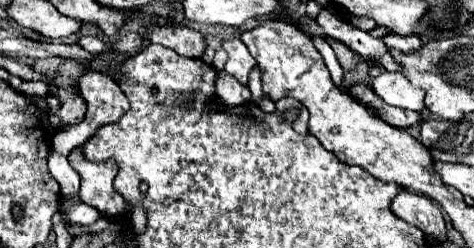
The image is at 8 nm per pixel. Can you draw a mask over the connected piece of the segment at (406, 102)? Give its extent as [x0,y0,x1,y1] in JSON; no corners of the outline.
[373,72,425,112]

